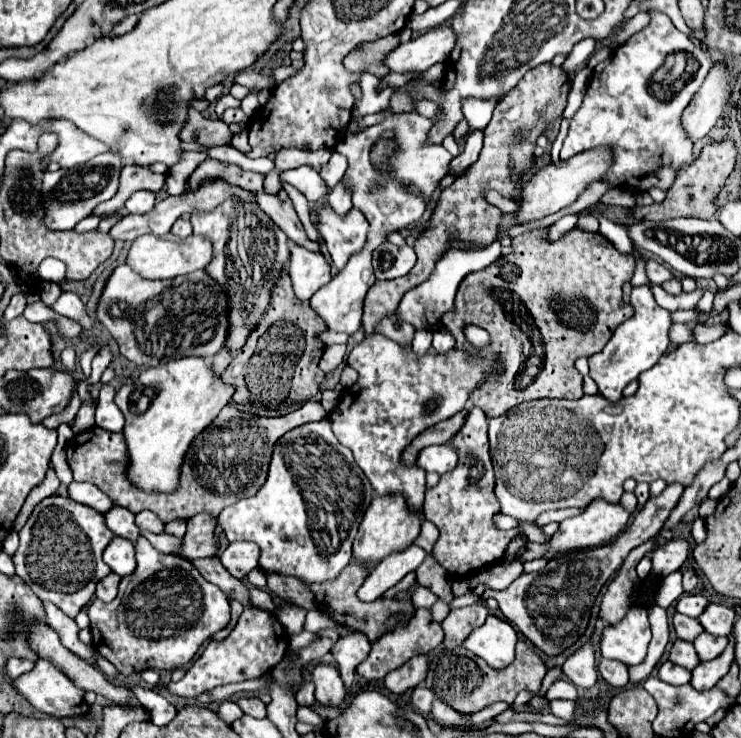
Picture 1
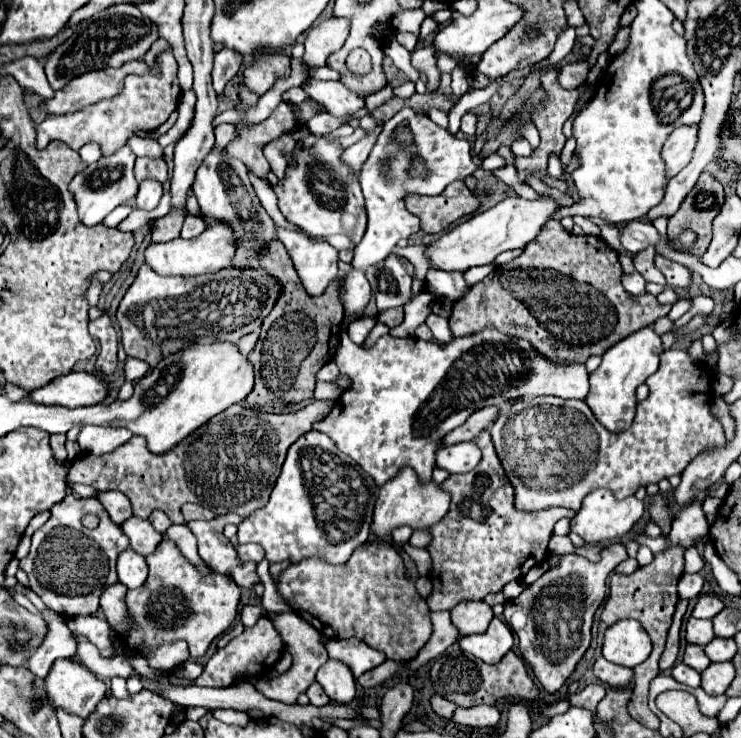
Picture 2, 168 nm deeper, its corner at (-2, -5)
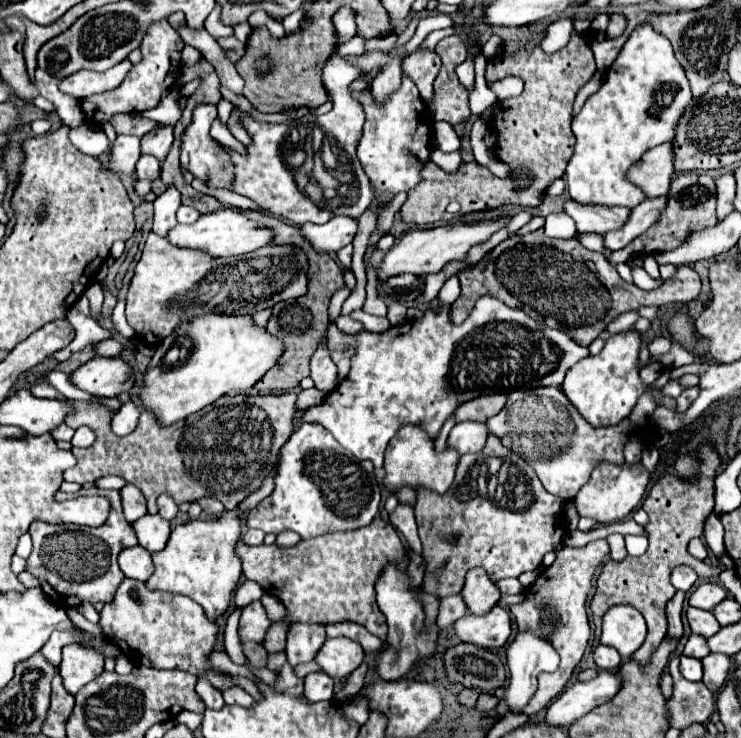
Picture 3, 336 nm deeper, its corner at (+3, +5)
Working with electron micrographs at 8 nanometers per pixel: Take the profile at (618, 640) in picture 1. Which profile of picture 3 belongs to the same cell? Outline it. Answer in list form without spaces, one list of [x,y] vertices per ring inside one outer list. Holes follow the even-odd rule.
[[[614,606],[602,616],[600,642],[612,646],[628,660],[646,638],[646,622],[642,614],[632,606]]]

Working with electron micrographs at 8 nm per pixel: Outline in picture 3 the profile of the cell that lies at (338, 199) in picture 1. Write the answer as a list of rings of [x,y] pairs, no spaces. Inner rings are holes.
[[[394,58],[392,62],[388,62],[382,70],[382,74],[378,74],[374,78],[374,82],[370,84],[370,90],[374,94],[374,102],[378,102],[378,106],[382,106],[382,102],[386,102],[386,98],[398,90],[400,82],[402,82],[402,72],[400,72],[400,60],[402,58]]]

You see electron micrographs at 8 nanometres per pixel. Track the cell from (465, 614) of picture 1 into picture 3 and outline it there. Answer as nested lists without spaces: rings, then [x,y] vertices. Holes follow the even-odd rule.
[[[472,568],[466,574],[464,586],[462,586],[462,598],[470,614],[482,616],[496,606],[500,592],[482,568]]]

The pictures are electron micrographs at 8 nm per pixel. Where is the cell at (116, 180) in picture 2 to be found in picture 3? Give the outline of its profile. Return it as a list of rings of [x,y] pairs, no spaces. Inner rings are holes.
[[[120,134],[116,136],[112,150],[108,152],[108,158],[102,166],[114,176],[124,176],[124,174],[132,176],[138,158],[140,158],[140,138]]]

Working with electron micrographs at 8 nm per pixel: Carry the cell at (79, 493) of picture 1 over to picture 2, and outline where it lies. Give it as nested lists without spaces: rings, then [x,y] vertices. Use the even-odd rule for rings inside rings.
[[[117,490],[101,492],[99,502],[103,502],[103,506],[107,508],[107,512],[115,524],[123,524],[123,520],[129,520],[133,516],[131,502],[123,492],[117,492]]]

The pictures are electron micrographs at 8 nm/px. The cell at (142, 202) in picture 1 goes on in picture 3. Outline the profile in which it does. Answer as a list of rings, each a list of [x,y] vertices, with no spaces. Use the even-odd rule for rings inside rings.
[[[140,156],[136,164],[136,178],[138,180],[150,180],[152,184],[160,176],[160,162],[154,156]]]

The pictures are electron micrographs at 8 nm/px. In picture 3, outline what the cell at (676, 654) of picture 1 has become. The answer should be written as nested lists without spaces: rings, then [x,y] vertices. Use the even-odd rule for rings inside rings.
[[[690,634],[690,638],[688,638],[682,654],[702,660],[704,656],[710,654],[710,650],[708,650],[708,646],[706,646],[706,638],[702,638],[702,636],[698,636],[698,634]]]

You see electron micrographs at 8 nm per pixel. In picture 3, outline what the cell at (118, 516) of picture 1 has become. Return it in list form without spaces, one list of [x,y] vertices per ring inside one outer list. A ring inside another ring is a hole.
[[[158,514],[156,516],[142,516],[138,518],[138,522],[132,522],[132,528],[136,532],[136,538],[138,538],[138,544],[142,548],[146,548],[148,552],[158,552],[166,546],[166,540],[170,536],[170,524],[168,520],[160,518]]]

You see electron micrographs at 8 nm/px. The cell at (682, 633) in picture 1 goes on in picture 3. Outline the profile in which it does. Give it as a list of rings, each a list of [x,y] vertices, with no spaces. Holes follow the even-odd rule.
[[[688,608],[688,610],[686,610],[686,618],[688,618],[688,624],[690,624],[690,630],[692,630],[694,634],[704,636],[704,638],[710,638],[710,636],[714,636],[714,634],[720,630],[718,620],[716,620],[714,614],[708,612],[708,610]]]

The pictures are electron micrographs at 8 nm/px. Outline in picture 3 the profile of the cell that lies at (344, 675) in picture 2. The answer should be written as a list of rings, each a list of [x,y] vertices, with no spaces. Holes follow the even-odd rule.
[[[346,638],[326,640],[320,652],[316,654],[316,664],[322,668],[322,672],[336,680],[344,680],[346,676],[350,676],[352,670],[358,668],[362,660],[364,660],[362,646]]]

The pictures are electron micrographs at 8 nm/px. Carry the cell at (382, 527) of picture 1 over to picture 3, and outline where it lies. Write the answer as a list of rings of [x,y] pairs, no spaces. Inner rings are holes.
[[[406,426],[390,440],[390,444],[386,448],[386,456],[384,456],[386,476],[384,476],[382,484],[390,494],[396,494],[404,486],[408,486],[412,490],[428,488],[438,494],[444,494],[454,482],[454,470],[456,470],[458,458],[460,458],[458,452],[454,452],[452,448],[448,448],[444,454],[436,454],[434,440],[430,440],[420,428]]]

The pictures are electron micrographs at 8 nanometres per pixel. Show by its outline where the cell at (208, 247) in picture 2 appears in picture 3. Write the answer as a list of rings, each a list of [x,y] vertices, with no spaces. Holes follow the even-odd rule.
[[[218,210],[212,214],[204,214],[198,218],[196,224],[190,226],[174,226],[168,232],[168,242],[178,246],[178,248],[190,248],[190,250],[202,250],[204,254],[210,254],[214,258],[222,258],[222,256],[238,256],[238,254],[246,254],[252,252],[256,248],[262,248],[270,242],[272,232],[258,226],[256,222],[250,222],[248,218],[244,218],[242,214],[238,214],[236,210]]]

